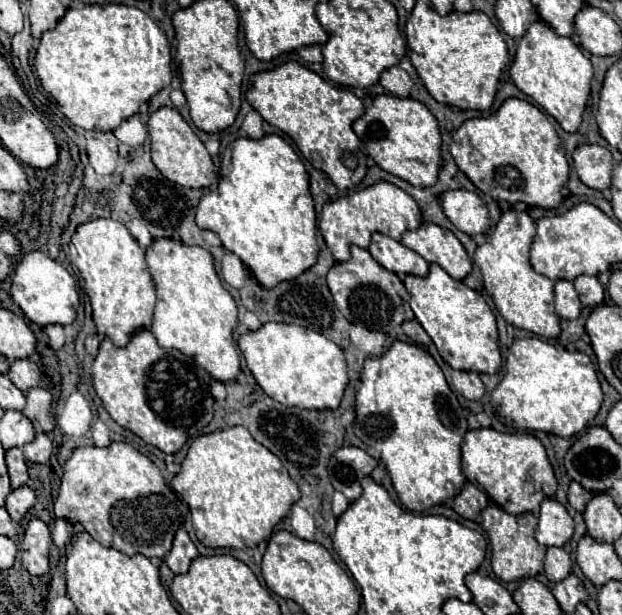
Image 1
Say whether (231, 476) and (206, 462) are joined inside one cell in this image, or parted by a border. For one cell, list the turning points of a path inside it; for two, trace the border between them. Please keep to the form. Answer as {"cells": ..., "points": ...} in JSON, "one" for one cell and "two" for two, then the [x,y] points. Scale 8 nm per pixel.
{"cells":"one","points":[[218,474]]}

